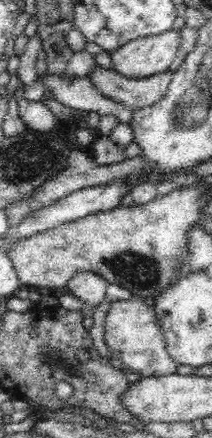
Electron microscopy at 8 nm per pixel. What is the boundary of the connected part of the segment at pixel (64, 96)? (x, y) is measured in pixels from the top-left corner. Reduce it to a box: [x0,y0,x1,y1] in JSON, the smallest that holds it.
[40,74,133,124]

